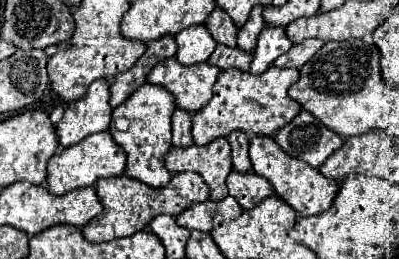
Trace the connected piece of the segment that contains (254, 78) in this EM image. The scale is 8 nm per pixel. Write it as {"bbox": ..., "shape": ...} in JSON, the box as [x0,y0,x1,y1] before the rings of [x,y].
{"bbox":[191,65,301,145],"shape":[[[271,65],[261,75],[245,73],[239,69],[221,71],[213,87],[211,101],[203,109],[193,113],[193,129],[191,129],[193,141],[197,145],[207,145],[217,137],[227,137],[235,129],[251,135],[273,135],[301,111],[301,105],[287,95],[287,89],[297,79],[299,79],[297,69],[275,67],[275,65]]]}

